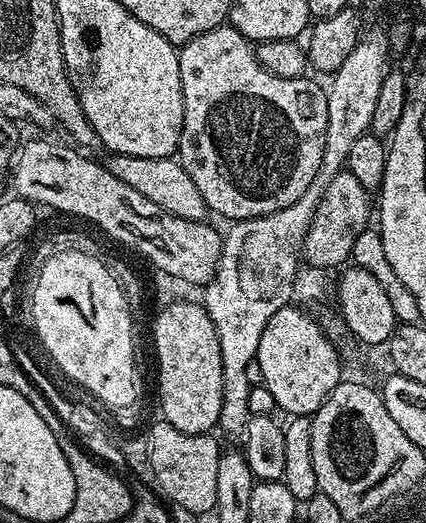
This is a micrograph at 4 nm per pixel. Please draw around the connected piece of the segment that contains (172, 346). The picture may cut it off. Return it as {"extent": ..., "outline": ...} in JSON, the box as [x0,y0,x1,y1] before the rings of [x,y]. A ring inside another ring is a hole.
{"extent":[154,301,222,435],"outline":[[[187,301],[168,304],[161,308],[154,319],[154,351],[158,354],[158,399],[162,402],[161,418],[172,424],[180,433],[205,435],[218,427],[222,402],[218,400],[218,361],[220,341],[216,337],[216,325],[208,317],[201,302]]]}

